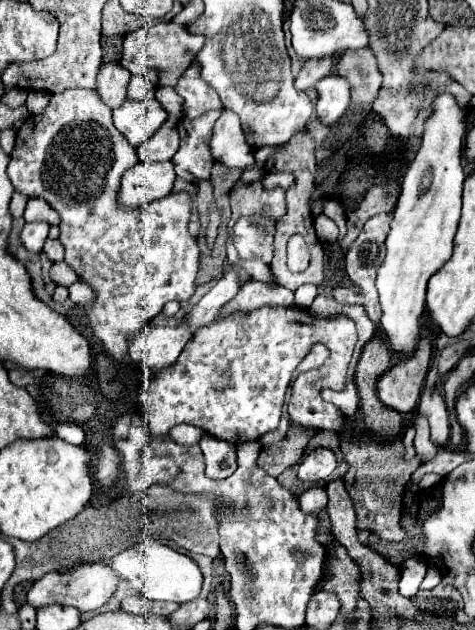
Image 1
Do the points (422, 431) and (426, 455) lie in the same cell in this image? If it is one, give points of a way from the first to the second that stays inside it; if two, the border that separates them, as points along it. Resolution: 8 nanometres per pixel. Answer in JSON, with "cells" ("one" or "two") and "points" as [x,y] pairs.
{"cells":"one","points":[[422,443]]}

